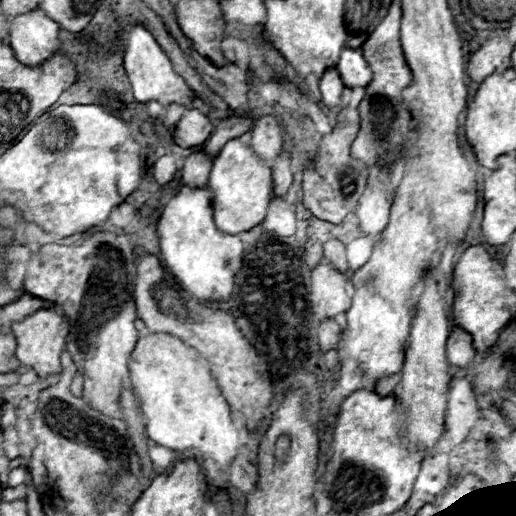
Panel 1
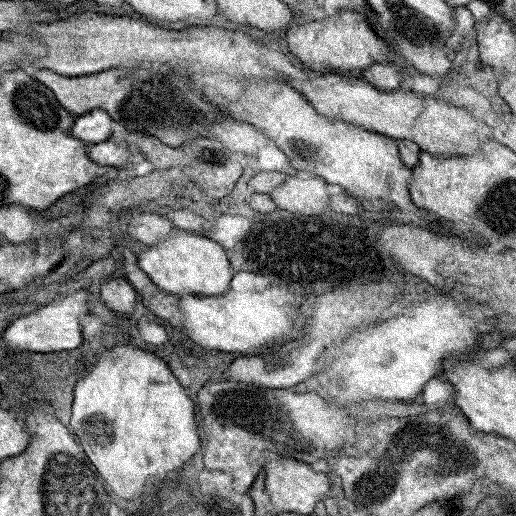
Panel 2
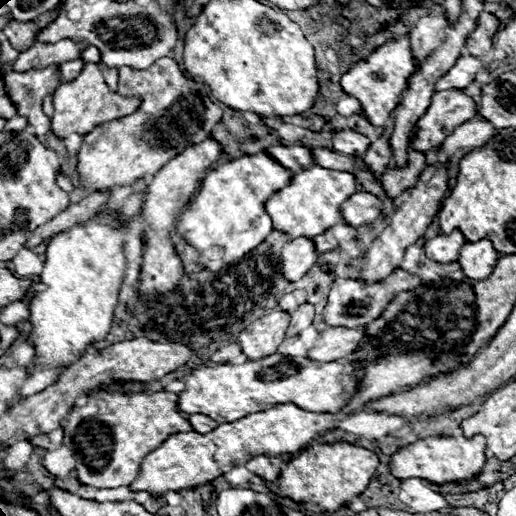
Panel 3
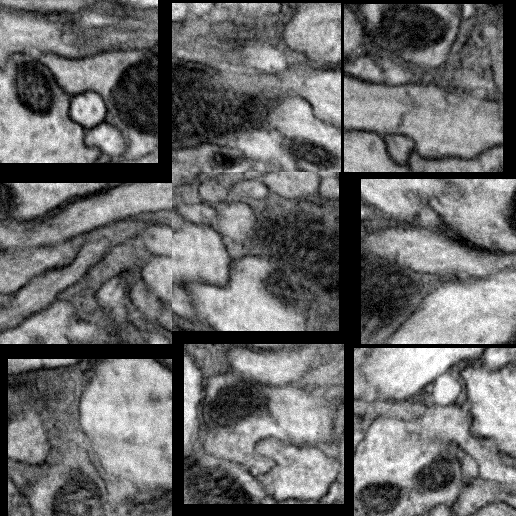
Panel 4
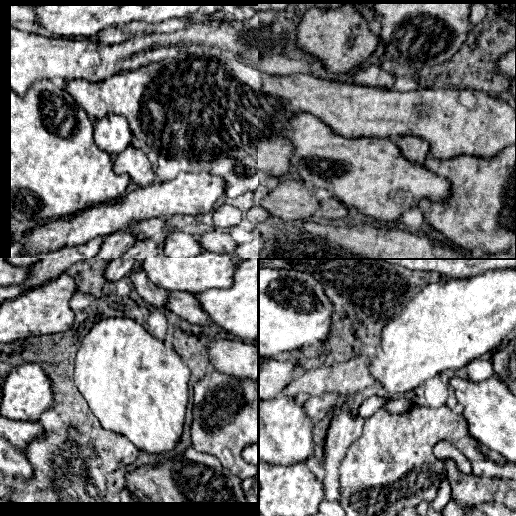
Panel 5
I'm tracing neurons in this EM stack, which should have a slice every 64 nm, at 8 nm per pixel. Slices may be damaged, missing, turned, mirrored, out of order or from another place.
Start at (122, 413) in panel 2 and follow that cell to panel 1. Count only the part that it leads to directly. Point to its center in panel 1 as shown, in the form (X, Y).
(73, 166)

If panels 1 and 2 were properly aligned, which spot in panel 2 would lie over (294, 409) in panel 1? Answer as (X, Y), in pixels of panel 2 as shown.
(413, 252)

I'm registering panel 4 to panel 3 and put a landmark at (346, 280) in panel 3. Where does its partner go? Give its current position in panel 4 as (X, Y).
(207, 172)

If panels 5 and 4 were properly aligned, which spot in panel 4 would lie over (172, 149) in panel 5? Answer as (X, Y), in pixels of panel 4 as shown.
(147, 126)

